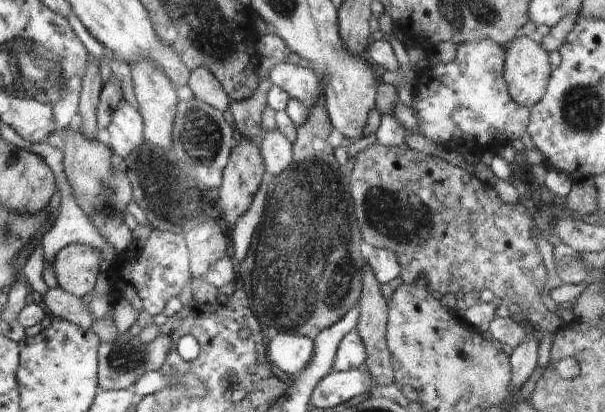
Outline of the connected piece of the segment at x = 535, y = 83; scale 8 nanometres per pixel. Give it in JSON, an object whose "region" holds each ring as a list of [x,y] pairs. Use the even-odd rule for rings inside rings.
{"region":[[[522,36],[514,39],[506,51],[503,65],[503,79],[505,79],[511,101],[527,108],[539,103],[545,94],[551,73],[548,53],[540,45],[538,37]]]}

